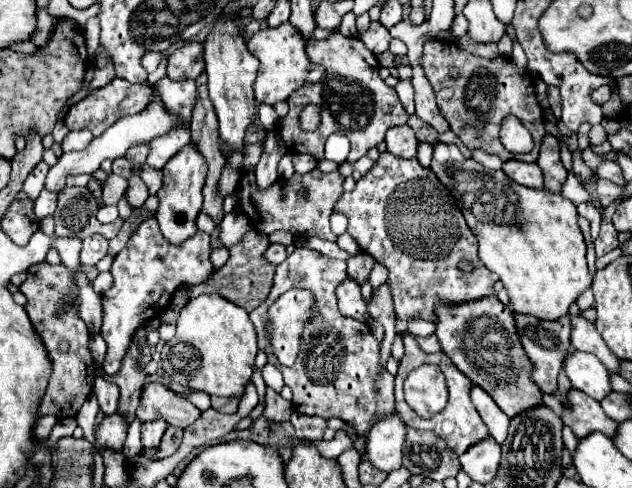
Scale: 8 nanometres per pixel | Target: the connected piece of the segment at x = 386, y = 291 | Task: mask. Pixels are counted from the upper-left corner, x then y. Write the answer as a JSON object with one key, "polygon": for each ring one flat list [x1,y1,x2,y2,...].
{"polygon":[[384,283,384,287,376,287,376,291,372,291,372,297,368,301,368,313,374,321,378,321,384,331,386,331,386,337,382,341,382,349,380,349,380,361,382,365,386,365,388,357,390,357,390,347,392,347,392,341,396,337,396,313,394,313,394,307,392,307,392,291,388,287,388,283]]}

